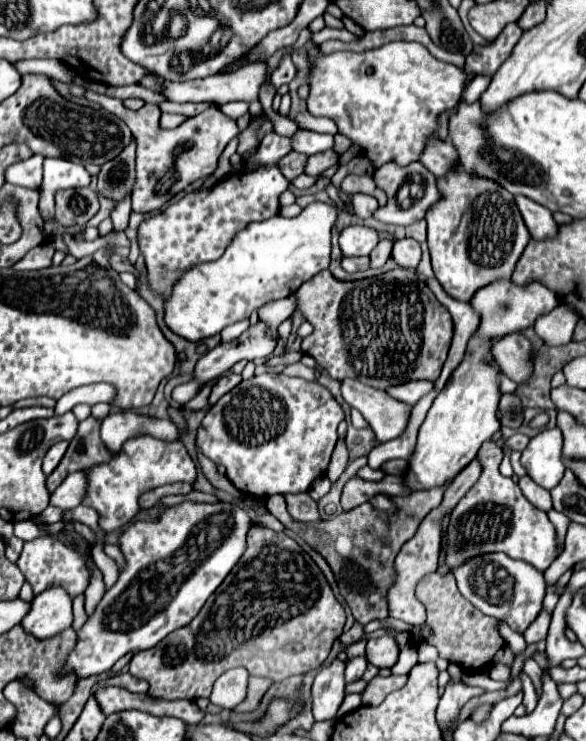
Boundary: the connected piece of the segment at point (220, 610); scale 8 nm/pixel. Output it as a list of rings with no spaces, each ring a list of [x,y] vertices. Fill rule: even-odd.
[[[254,526],[248,534],[248,548],[240,558],[240,564],[232,568],[228,580],[220,584],[220,588],[212,594],[212,600],[208,600],[208,604],[204,604],[198,612],[196,620],[178,628],[172,636],[166,636],[156,648],[136,652],[130,660],[130,674],[146,680],[150,684],[148,694],[160,700],[196,700],[200,696],[210,696],[216,678],[236,666],[248,668],[252,676],[264,676],[280,682],[320,668],[332,644],[342,634],[344,622],[344,606],[336,600],[326,576],[310,554],[306,554],[298,542],[288,538],[284,532]]]

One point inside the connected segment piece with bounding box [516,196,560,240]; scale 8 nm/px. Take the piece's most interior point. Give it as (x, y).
(540, 222)

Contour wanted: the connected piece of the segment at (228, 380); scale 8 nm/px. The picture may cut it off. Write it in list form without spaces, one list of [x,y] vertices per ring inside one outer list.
[[[224,374],[222,378],[218,378],[218,382],[214,384],[212,388],[212,394],[210,394],[210,406],[216,404],[218,398],[222,398],[226,392],[230,392],[234,386],[238,386],[242,382],[242,376],[240,374]]]

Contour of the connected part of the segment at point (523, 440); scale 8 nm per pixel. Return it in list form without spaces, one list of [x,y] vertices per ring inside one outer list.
[[[514,434],[514,436],[506,438],[504,446],[506,446],[508,450],[520,450],[520,452],[522,452],[522,450],[528,446],[528,442],[530,442],[528,436],[524,436],[524,434]]]

